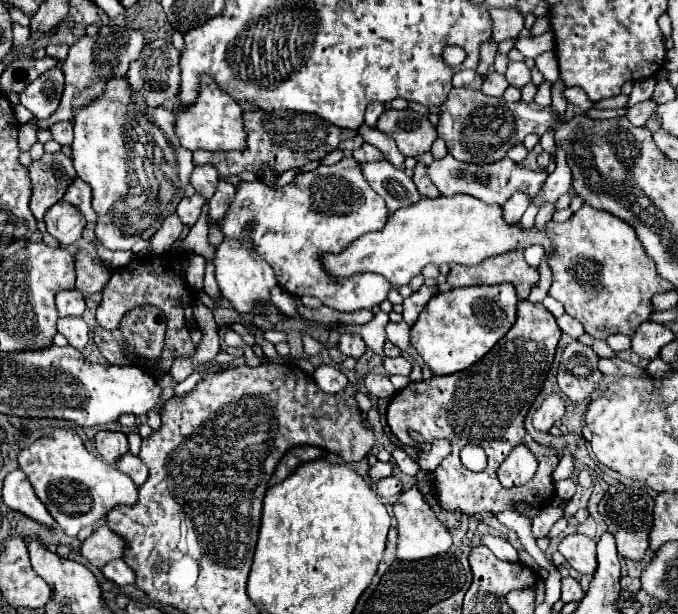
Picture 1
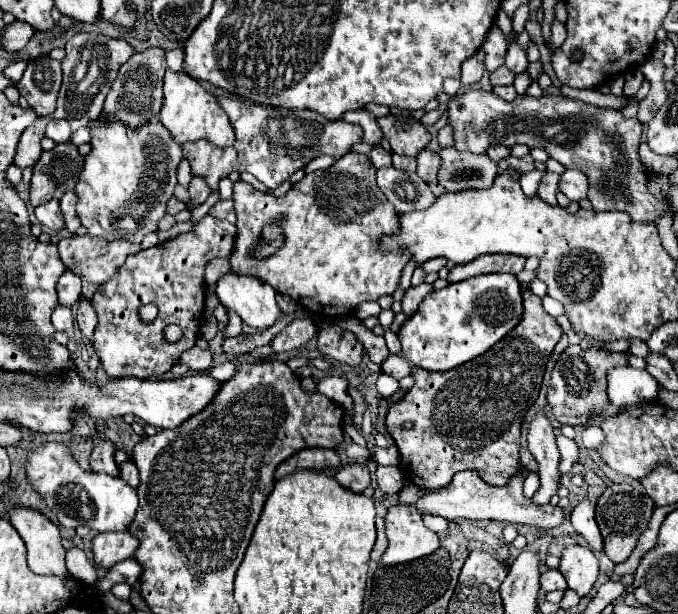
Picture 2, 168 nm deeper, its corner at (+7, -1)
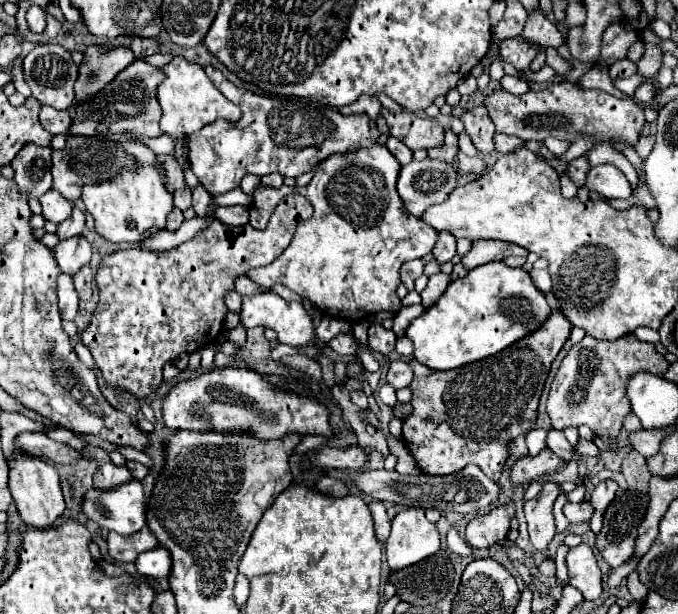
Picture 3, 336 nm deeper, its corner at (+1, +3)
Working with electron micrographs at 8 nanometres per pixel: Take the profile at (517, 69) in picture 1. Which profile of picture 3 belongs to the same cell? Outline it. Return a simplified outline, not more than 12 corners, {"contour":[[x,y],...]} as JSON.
{"contour":[[541,6],[527,14],[523,38],[557,48],[563,36]]}

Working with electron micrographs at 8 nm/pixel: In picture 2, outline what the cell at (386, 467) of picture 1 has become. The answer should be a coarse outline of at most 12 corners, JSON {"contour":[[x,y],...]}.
{"contour":[[347,464],[335,480],[361,494],[371,486],[365,464]]}

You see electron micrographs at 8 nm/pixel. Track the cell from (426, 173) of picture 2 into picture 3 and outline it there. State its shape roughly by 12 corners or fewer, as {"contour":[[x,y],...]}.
{"contour":[[445,132],[443,146],[431,148],[429,158],[453,162],[459,152],[457,134]]}

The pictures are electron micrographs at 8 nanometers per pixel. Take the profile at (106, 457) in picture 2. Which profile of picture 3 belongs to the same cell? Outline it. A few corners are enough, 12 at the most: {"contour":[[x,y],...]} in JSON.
{"contour":[[107,462],[97,468],[99,490],[127,484],[133,476],[125,466]]}

